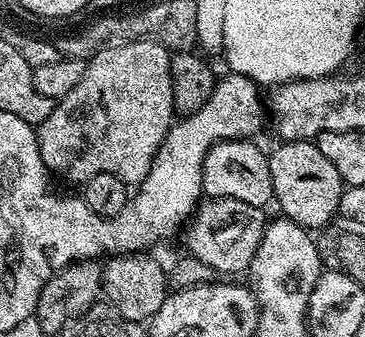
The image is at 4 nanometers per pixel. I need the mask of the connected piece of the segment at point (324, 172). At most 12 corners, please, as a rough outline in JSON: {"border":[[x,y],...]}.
{"border":[[312,140],[268,154],[275,205],[310,231],[341,208],[339,171]]}

